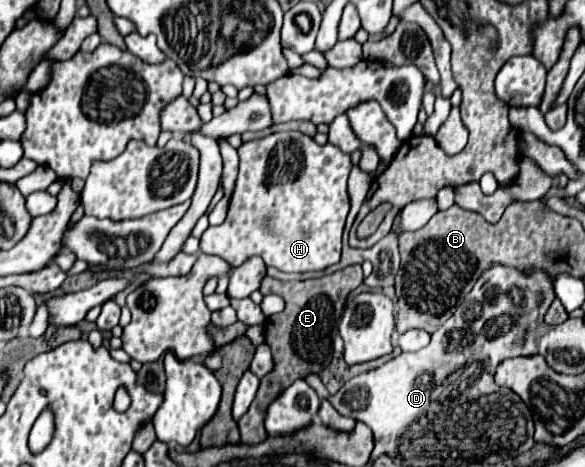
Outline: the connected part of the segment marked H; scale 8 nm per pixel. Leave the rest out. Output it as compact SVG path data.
M275 132L271 136L265 138L257 138L257 140L249 140L243 142L239 148L239 174L237 174L237 182L235 182L235 190L231 194L229 200L229 212L223 224L219 226L209 226L203 236L201 236L201 252L205 254L215 254L221 256L225 262L229 262L233 268L243 264L243 260L251 258L251 256L261 256L263 262L267 266L275 266L283 272L309 272L309 270L323 270L335 262L339 262L341 258L341 234L343 234L343 226L345 226L345 216L349 212L349 196L347 196L347 176L351 170L351 158L349 154L343 154L337 146L325 144L319 146L311 136L305 136L301 132Z

